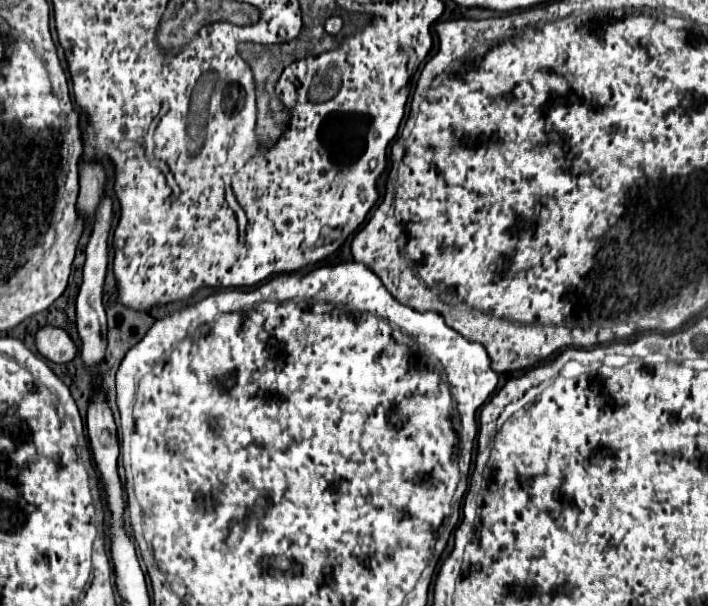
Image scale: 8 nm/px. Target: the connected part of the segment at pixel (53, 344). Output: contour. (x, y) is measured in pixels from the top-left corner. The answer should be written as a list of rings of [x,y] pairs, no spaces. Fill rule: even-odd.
[[[41,327],[35,335],[35,347],[53,363],[69,363],[75,357],[75,345],[71,337],[59,327]]]

